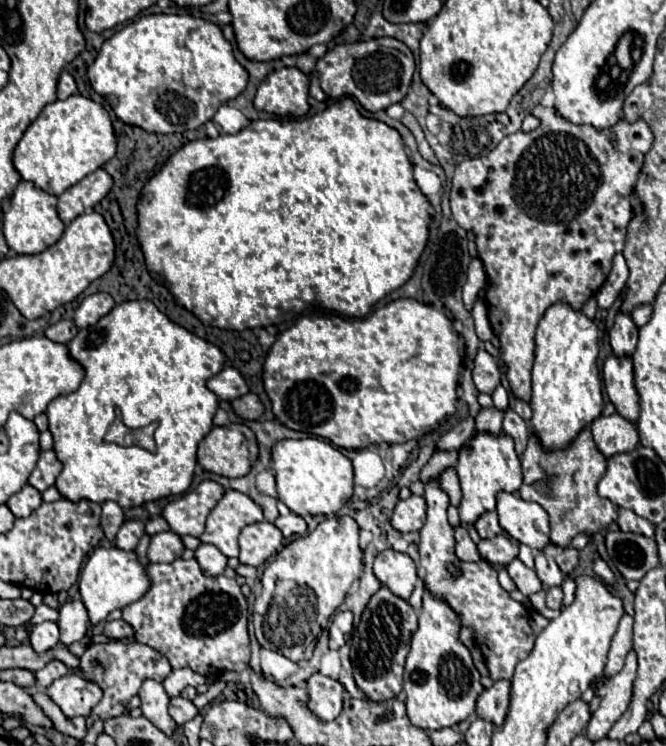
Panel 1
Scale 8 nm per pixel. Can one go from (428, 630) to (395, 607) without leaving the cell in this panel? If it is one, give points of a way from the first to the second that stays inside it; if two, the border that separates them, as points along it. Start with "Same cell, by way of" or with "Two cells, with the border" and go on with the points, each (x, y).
Two cells, with the border (404, 689), (404, 666), (406, 663), (407, 655), (410, 651), (413, 633), (418, 629), (417, 611)

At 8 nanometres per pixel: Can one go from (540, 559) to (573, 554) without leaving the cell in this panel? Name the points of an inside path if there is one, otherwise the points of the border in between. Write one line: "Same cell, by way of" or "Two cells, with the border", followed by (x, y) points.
Two cells, with the border (553, 556), (555, 563), (557, 563), (559, 569), (567, 577)

